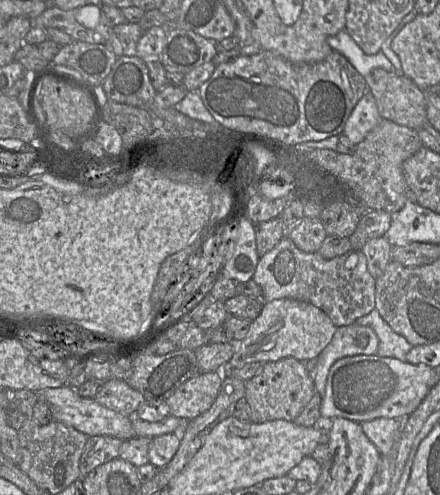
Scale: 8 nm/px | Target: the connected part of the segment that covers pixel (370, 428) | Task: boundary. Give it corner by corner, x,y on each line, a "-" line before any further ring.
376,418
372,421
360,423
367,438
375,445
381,455
390,452
402,431
401,419

